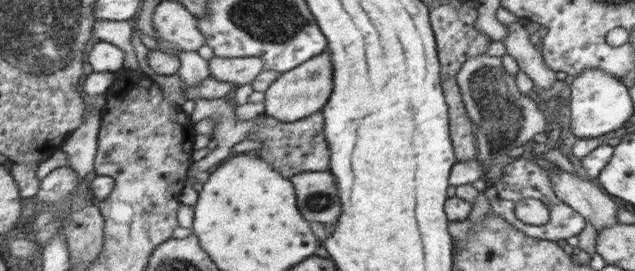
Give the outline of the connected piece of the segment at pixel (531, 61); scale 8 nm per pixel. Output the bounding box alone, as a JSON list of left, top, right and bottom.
[501,22,555,89]

